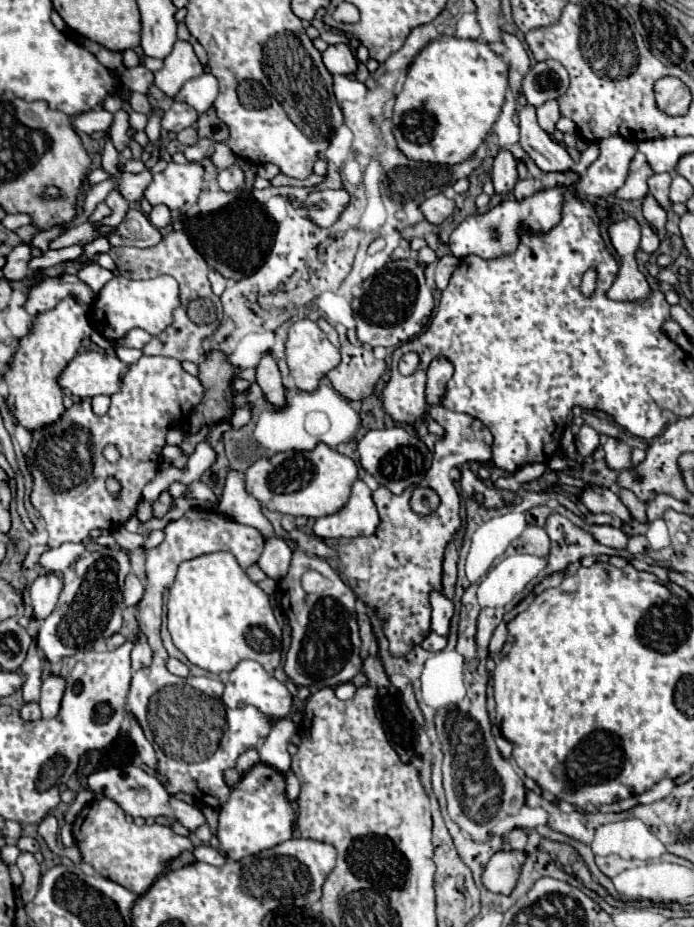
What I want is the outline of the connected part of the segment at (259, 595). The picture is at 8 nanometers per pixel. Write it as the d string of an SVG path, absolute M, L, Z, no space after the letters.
M210 553L184 561L178 567L176 579L168 595L168 631L174 645L186 655L192 665L198 665L210 673L232 671L242 659L254 659L264 669L276 669L282 653L282 631L272 613L268 595L242 571L232 553Z

